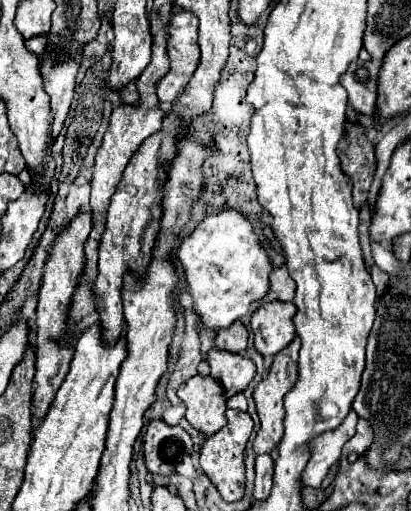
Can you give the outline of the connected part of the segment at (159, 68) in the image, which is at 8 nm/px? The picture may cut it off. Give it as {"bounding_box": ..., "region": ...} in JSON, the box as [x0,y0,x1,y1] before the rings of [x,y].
{"bounding_box":[69,16,171,328],"region":[[[151,16],[151,26],[153,26],[153,58],[149,62],[149,66],[145,68],[145,72],[137,78],[137,90],[139,90],[139,104],[137,108],[133,106],[127,106],[127,104],[117,104],[113,108],[113,114],[111,114],[111,120],[109,120],[109,134],[105,134],[103,138],[103,144],[97,152],[97,158],[95,158],[95,166],[93,166],[93,182],[91,182],[91,212],[93,212],[93,230],[85,242],[85,256],[87,256],[87,268],[85,268],[85,274],[75,290],[75,298],[73,298],[73,306],[71,306],[71,318],[69,318],[69,324],[75,324],[75,328],[79,326],[81,318],[85,314],[91,314],[95,312],[95,298],[93,298],[93,292],[91,292],[91,280],[97,276],[97,248],[99,248],[99,240],[101,240],[101,234],[105,230],[105,214],[107,214],[107,206],[109,206],[109,200],[111,200],[111,194],[115,192],[117,184],[121,182],[121,176],[123,176],[123,170],[125,166],[129,164],[131,156],[139,150],[139,146],[143,144],[145,138],[149,138],[151,134],[159,132],[161,128],[161,122],[163,122],[163,110],[159,110],[159,100],[157,100],[157,94],[155,94],[155,88],[157,88],[157,82],[167,74],[169,70],[169,58],[167,58],[167,20],[171,18],[165,16],[165,18],[157,18],[157,16]]]}

